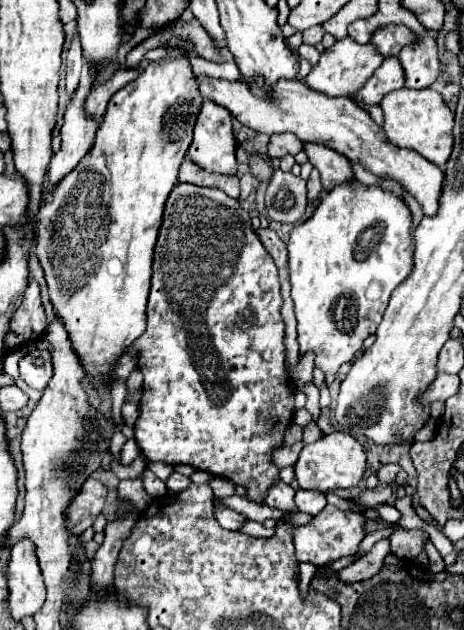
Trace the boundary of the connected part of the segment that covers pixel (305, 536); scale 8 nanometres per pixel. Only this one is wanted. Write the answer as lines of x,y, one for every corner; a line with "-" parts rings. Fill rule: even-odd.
327,504
309,524
295,528
293,542
295,542
297,560
299,562
311,562
315,566
323,566
323,564
335,562
337,558
355,554
359,542
365,536
363,522
365,522
363,514
347,514
347,512
341,512
335,506

